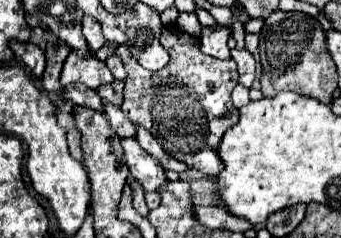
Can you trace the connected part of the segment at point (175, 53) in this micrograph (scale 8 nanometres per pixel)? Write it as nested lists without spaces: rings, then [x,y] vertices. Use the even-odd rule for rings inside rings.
[[[165,25],[161,45],[171,61],[159,71],[145,71],[129,53],[129,47],[119,45],[115,55],[127,69],[125,101],[121,111],[133,125],[145,127],[171,157],[189,167],[217,177],[223,169],[217,147],[229,127],[239,121],[239,111],[231,103],[231,91],[237,85],[237,65],[233,59],[221,61],[201,53],[201,41],[187,35],[177,25]]]

